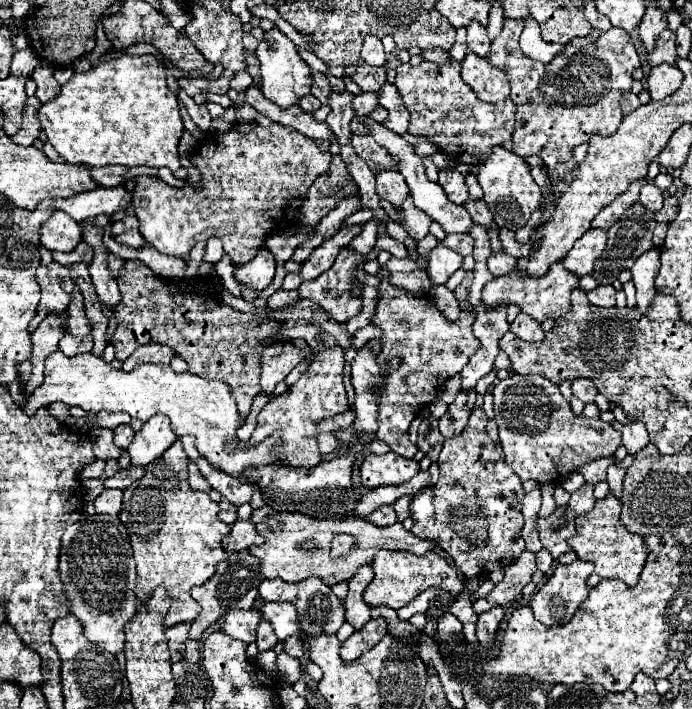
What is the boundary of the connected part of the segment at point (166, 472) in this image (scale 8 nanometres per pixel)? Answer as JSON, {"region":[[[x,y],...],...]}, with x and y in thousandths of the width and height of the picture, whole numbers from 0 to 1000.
{"region":[[[254,622],[231,647],[211,656],[208,676],[179,690],[173,735],[185,743],[199,794],[197,839],[208,850],[220,834],[234,825],[249,842],[249,856],[240,865],[240,884],[280,876],[289,853],[275,842],[275,831],[306,814],[312,794],[327,788],[321,760],[332,752],[332,740],[315,732],[315,709],[298,695],[280,695],[272,687],[272,645],[263,622]]]}

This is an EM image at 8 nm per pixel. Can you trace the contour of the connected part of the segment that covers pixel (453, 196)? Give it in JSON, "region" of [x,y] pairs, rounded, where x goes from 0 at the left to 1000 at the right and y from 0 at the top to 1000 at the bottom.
{"region":[[[659,238],[653,241],[636,241],[636,252],[633,258],[639,261],[642,272],[647,275],[647,281],[659,289],[671,289],[676,283],[676,267],[671,258],[671,247],[662,244]]]}

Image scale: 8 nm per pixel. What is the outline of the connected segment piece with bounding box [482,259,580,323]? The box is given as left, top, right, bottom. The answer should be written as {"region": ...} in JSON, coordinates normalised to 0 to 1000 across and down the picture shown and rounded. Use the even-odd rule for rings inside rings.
{"region":[[[763,365],[749,368],[749,379],[740,382],[740,388],[717,391],[708,396],[697,410],[697,425],[702,433],[717,433],[720,427],[749,427],[757,441],[769,444],[775,453],[786,450],[806,450],[824,436],[824,413],[835,405],[838,394],[827,388],[812,371],[801,371],[795,382],[786,391],[766,391],[757,379],[763,374]]]}

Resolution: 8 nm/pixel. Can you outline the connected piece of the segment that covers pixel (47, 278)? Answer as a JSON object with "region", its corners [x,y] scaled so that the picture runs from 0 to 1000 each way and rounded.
{"region":[[[72,371],[66,377],[58,374],[55,382],[52,382],[52,396],[58,402],[61,422],[58,422],[52,447],[43,456],[43,470],[49,470],[55,456],[66,444],[72,444],[75,439],[95,447],[95,436],[98,436],[98,427],[101,427],[101,413],[107,408],[107,396],[101,391],[98,377],[84,374],[84,371]]]}

